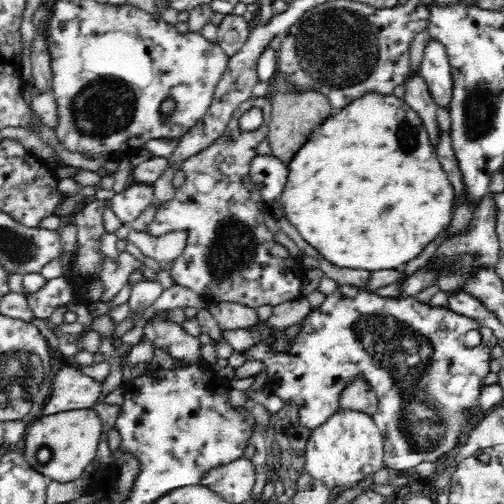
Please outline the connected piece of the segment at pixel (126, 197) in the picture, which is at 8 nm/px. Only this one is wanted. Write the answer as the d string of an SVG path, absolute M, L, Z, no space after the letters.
M132 183L111 199L111 210L122 223L132 223L154 201L153 185Z

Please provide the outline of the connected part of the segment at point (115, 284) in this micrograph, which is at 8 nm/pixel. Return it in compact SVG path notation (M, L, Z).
M121 252L116 260L104 256L102 270L98 274L104 286L100 300L109 301L112 299L128 283L129 276L142 271L144 266L144 264L127 252Z

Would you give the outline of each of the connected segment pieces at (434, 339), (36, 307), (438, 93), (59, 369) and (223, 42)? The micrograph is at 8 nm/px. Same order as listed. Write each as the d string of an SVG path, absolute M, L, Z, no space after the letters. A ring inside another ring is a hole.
M352 285L338 286L336 291L325 296L322 304L313 307L301 323L302 328L300 328L300 334L292 340L292 346L288 346L284 352L272 352L270 350L270 344L282 336L283 330L275 329L272 333L265 333L260 336L260 340L256 340L256 344L252 344L243 353L246 356L246 360L260 360L264 364L263 368L266 369L268 388L283 401L292 401L295 404L296 410L299 411L299 421L302 423L302 426L315 429L324 424L330 416L335 415L336 411L340 410L339 400L342 391L346 390L356 379L364 379L377 396L377 399L382 400L382 408L378 407L378 410L372 417L376 421L377 427L380 429L380 434L382 435L382 441L384 441L383 460L387 469L392 470L396 474L413 474L415 467L419 464L423 462L435 463L443 454L451 452L461 444L465 433L468 431L464 426L464 415L461 414L461 410L468 405L477 404L478 396L480 396L480 392L482 392L482 388L485 386L484 378L486 378L486 374L490 374L490 361L493 359L491 355L492 348L498 344L499 340L493 334L492 330L479 326L476 320L460 315L452 309L449 309L446 305L430 306L428 303L419 302L415 296L378 296L375 293L369 293L362 287ZM470 330L478 330L482 335L480 344L474 346L474 348L467 348L462 341L466 332L470 332Z
M67 277L46 281L46 284L35 293L27 296L28 304L38 319L48 319L53 311L73 299L73 288Z
M430 39L423 54L419 74L426 81L436 106L449 108L453 93L453 76L446 47L442 43Z
M56 366L51 393L40 415L53 415L66 410L88 409L100 398L102 382L83 374L79 368Z
M227 14L217 28L217 43L227 52L228 56L234 56L242 50L242 46L249 37L250 26L242 15Z

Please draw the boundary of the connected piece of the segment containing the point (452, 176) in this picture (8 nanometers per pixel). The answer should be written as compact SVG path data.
M442 131L441 136L439 138L439 143L435 148L437 155L439 156L440 165L442 165L442 169L448 175L448 181L450 185L453 186L454 195L453 195L453 220L451 224L438 234L442 241L444 238L447 238L448 230L452 228L452 224L454 224L454 217L456 216L456 210L462 206L462 203L470 203L473 206L473 213L482 206L482 202L484 202L485 198L478 199L470 199L470 197L466 197L466 183L464 183L464 178L462 176L462 171L460 170L460 164L458 159L456 158L450 134L447 131Z

